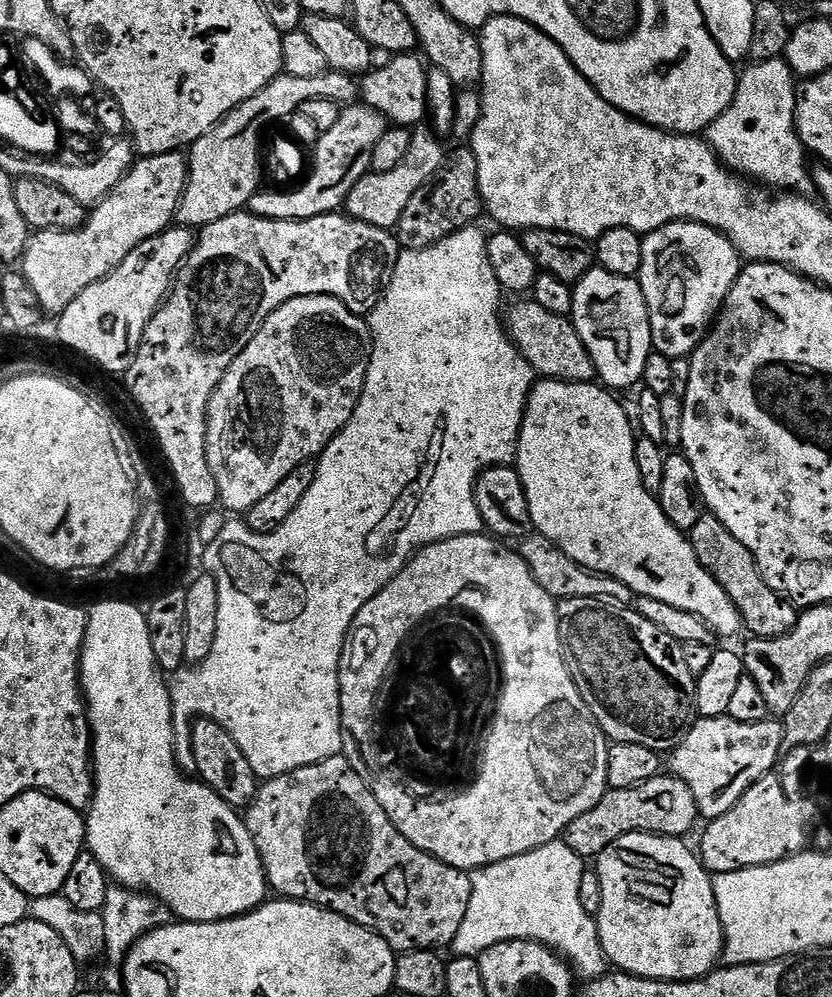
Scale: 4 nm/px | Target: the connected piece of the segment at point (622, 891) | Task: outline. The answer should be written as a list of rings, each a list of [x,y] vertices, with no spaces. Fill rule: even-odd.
[[[631,832],[618,842],[606,846],[606,850],[595,861],[596,876],[600,879],[600,913],[595,913],[596,934],[604,951],[605,961],[613,969],[629,972],[632,976],[641,976],[647,980],[697,980],[708,976],[721,963],[724,955],[724,931],[722,922],[718,918],[718,906],[712,889],[712,876],[704,861],[695,851],[692,852],[684,845],[683,839],[675,836],[652,836],[648,832]]]

